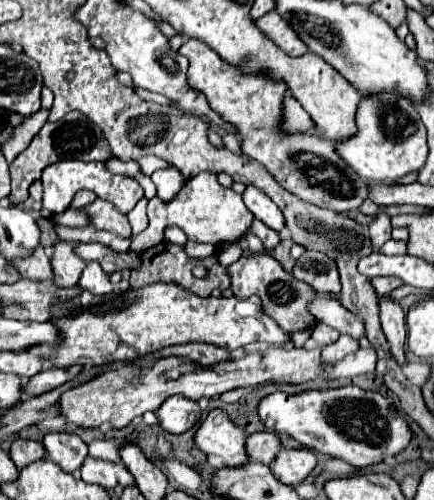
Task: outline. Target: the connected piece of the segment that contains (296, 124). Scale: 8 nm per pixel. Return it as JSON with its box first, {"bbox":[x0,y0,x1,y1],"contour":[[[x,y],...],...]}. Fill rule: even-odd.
{"bbox":[284,95,314,133],"contour":[[[290,95],[284,97],[284,123],[286,123],[286,129],[288,129],[290,133],[294,133],[294,131],[312,133],[312,131],[314,131],[314,123],[312,123],[310,115],[308,115],[308,113],[302,109],[302,105],[300,105],[294,97],[290,97]]]}

